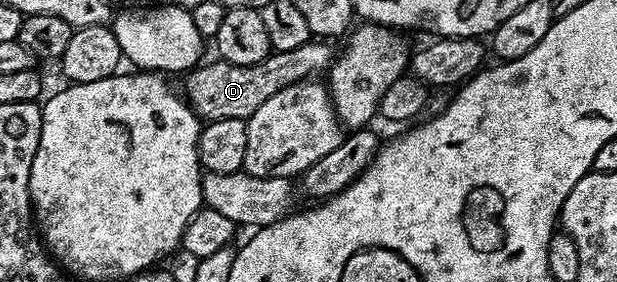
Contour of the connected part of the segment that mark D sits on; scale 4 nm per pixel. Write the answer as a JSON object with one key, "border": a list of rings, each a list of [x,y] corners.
{"border":[[[313,40],[302,44],[302,48],[277,50],[266,60],[249,66],[223,60],[205,61],[187,71],[183,97],[202,120],[247,120],[251,114],[258,112],[258,108],[262,108],[262,104],[266,104],[266,100],[270,100],[270,96],[274,96],[274,92],[282,92],[282,88],[290,88],[290,84],[307,82],[323,75],[334,61],[334,50],[332,54],[328,46],[331,45],[327,41]]]}

